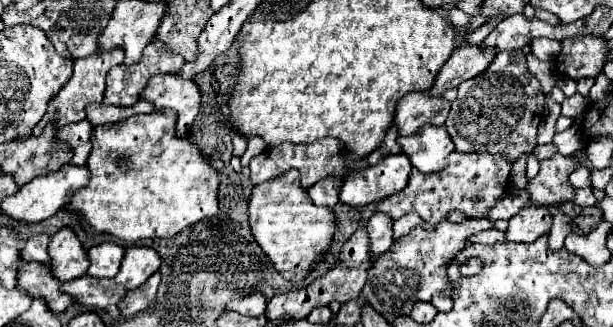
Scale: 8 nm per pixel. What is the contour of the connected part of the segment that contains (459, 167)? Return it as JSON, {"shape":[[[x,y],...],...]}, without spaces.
{"shape":[[[452,152],[448,156],[448,166],[434,174],[424,174],[416,168],[410,172],[410,182],[406,188],[392,198],[386,198],[384,202],[376,204],[378,212],[384,212],[392,216],[394,220],[404,214],[418,214],[422,220],[430,224],[438,224],[446,220],[446,214],[452,210],[460,210],[470,218],[482,218],[488,208],[492,208],[504,194],[504,188],[508,184],[512,166],[504,162],[498,154],[476,154],[476,152]]]}

